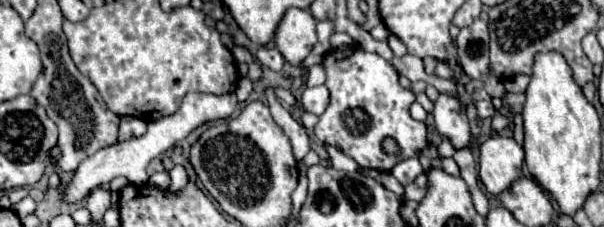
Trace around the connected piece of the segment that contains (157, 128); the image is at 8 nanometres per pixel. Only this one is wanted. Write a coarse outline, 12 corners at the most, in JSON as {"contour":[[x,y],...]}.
{"contour":[[186,94],[148,132],[88,156],[62,190],[66,204],[126,176],[148,182],[162,156],[206,122],[230,118],[236,94]]}

